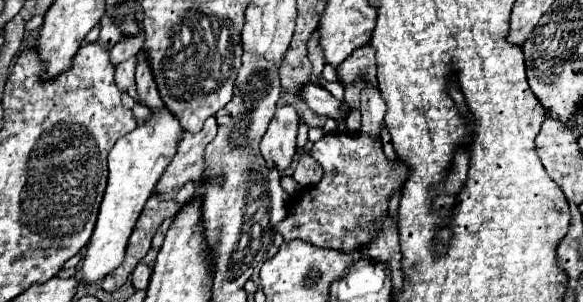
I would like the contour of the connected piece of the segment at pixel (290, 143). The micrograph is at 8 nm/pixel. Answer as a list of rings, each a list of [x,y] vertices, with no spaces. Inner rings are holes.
[[[291,105],[277,107],[269,129],[261,139],[261,153],[269,167],[279,167],[283,171],[291,165],[297,147],[297,123],[299,117]]]

